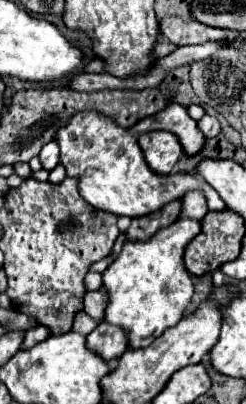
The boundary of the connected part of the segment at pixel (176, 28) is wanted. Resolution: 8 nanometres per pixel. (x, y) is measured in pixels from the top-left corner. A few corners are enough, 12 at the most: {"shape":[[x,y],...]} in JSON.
{"shape":[[164,17],[160,31],[176,45],[218,41],[230,31],[184,17]]}

